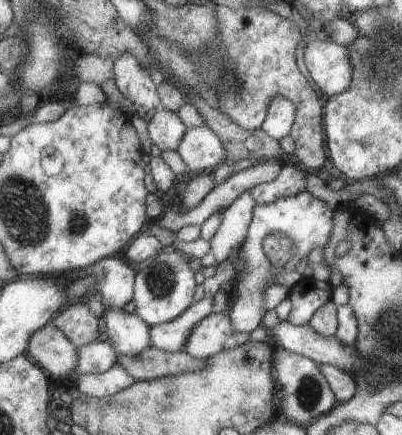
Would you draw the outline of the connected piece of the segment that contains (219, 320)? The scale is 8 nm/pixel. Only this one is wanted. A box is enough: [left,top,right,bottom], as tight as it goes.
[183,311,234,360]

